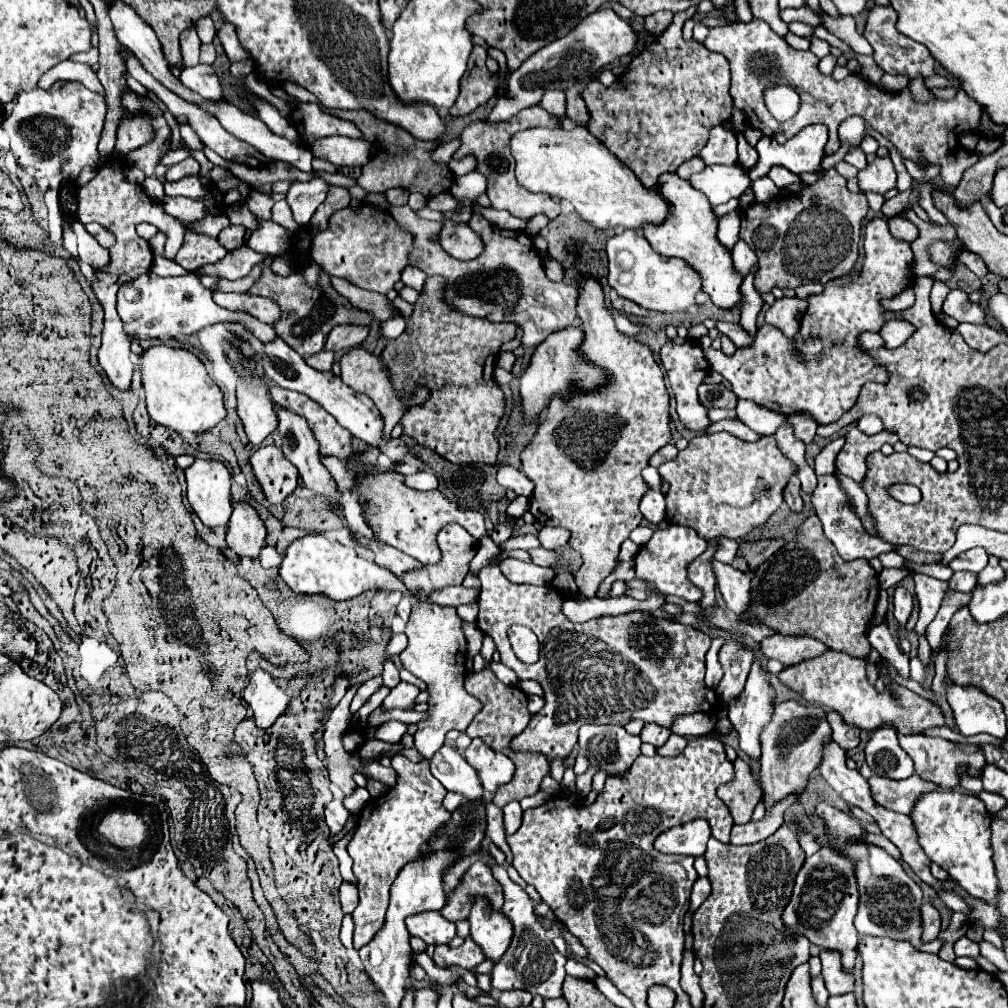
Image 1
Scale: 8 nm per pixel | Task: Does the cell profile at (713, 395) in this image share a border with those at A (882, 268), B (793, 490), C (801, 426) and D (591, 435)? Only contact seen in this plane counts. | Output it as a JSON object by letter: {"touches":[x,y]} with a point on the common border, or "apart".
{"A":{"touches":[730,388]},"B":"apart","C":"apart","D":"apart"}

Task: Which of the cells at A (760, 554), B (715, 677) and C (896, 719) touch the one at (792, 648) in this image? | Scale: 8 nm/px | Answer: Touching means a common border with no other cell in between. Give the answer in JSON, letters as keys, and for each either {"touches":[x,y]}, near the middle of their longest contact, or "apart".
{"A":"apart","B":"apart","C":{"touches":[808,658]}}

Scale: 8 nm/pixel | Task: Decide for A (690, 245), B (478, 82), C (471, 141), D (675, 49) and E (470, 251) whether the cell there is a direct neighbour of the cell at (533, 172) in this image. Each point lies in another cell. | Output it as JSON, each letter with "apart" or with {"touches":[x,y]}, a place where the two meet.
{"A":{"touches":[667,210]},"B":"apart","C":{"touches":[515,163]},"D":{"touches":[618,159]},"E":"apart"}

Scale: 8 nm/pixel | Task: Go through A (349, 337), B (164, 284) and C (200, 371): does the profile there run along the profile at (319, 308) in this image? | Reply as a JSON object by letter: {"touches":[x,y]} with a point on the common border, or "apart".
{"A":{"touches":[341,324]},"B":{"touches":[273,328]},"C":"apart"}

